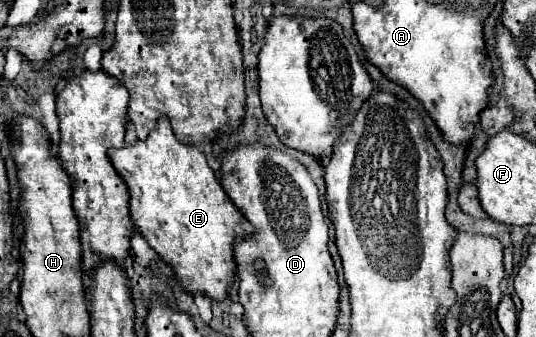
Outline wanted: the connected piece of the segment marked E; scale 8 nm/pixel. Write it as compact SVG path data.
M159 116L157 126L145 140L135 144L125 144L123 148L111 148L107 152L111 164L123 178L129 190L129 212L133 224L147 238L149 246L175 270L181 284L191 294L205 294L213 300L223 300L227 296L229 280L235 272L233 260L233 240L245 236L251 228L249 220L235 208L235 204L225 194L221 182L215 178L215 172L207 164L205 154L195 144L185 144L177 140L169 126L167 116Z

